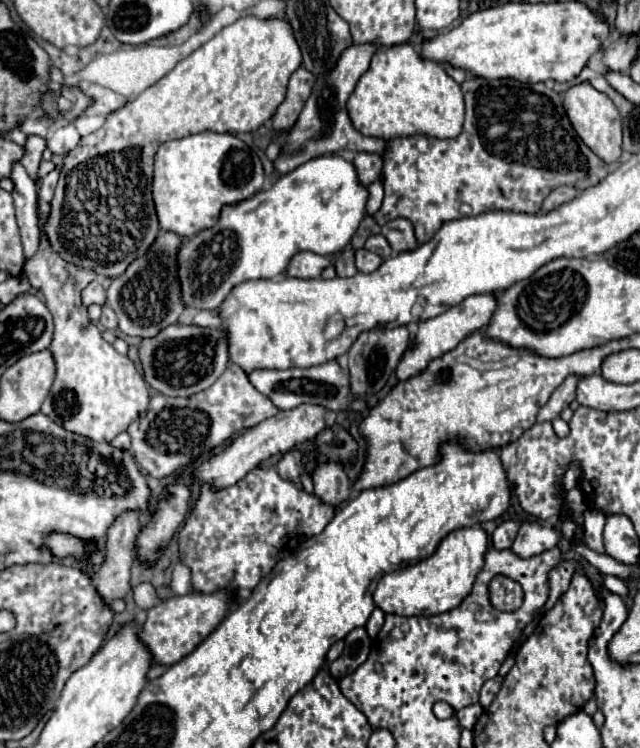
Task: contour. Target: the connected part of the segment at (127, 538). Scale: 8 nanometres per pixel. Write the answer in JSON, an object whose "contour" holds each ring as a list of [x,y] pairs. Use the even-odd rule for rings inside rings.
{"contour":[[[135,511],[121,513],[107,531],[105,561],[93,577],[93,585],[105,603],[123,599],[129,593],[129,571],[133,565],[133,541],[139,531],[139,517]]]}

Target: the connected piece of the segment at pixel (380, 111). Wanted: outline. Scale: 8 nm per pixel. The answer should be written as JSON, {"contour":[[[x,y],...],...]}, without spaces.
{"contour":[[[409,45],[381,47],[371,57],[369,69],[361,75],[347,101],[353,127],[367,137],[393,139],[405,135],[429,135],[437,139],[457,137],[463,127],[463,93],[445,69],[435,61],[423,61]]]}

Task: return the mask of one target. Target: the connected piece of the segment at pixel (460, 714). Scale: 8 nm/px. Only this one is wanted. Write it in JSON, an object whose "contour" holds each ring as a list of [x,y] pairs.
{"contour":[[[469,705],[469,707],[463,707],[461,711],[457,711],[457,719],[459,719],[459,725],[465,727],[465,729],[473,729],[473,725],[477,723],[477,719],[481,717],[483,709],[481,705]]]}

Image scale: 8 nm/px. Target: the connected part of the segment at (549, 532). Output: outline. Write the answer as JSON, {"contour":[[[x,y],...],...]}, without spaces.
{"contour":[[[523,523],[511,545],[511,551],[515,555],[527,559],[527,557],[535,557],[547,549],[553,549],[555,545],[557,545],[555,529],[547,529],[539,523]]]}

